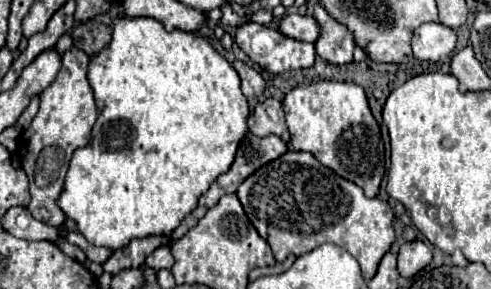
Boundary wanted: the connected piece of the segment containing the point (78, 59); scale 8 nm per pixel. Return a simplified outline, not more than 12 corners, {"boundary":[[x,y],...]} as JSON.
{"boundary":[[72,46],[22,134],[28,210],[64,222],[56,198],[98,110],[90,56]]}

